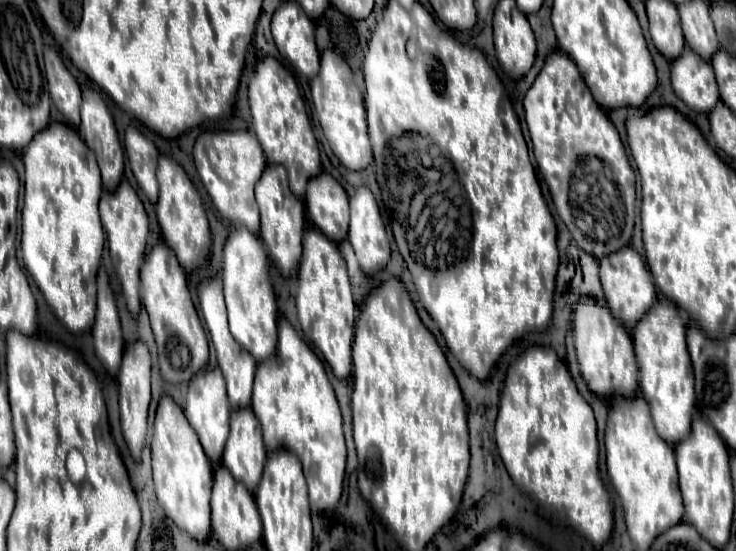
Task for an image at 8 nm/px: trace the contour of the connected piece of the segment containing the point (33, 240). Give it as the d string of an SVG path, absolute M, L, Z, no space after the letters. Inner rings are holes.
M53 121L45 127L45 131L39 131L29 147L23 153L23 161L25 161L25 197L23 197L23 211L21 211L21 219L23 219L23 231L21 231L21 251L23 251L23 263L27 273L35 279L37 287L41 289L41 293L45 295L51 311L57 315L59 321L63 321L71 331L89 331L93 325L93 317L95 317L95 277L97 277L97 269L101 263L101 255L103 255L103 243L105 243L105 231L101 227L101 219L99 219L99 197L101 197L101 175L99 175L99 167L95 161L93 151L87 149L87 145L83 143L83 139L79 137L79 133L75 129L71 129L65 123Z

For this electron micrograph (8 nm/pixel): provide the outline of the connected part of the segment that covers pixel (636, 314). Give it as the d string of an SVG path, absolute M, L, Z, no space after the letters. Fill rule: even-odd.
M623 247L621 251L615 251L613 255L605 255L605 259L601 259L599 265L601 265L601 285L605 291L607 307L613 311L613 315L621 323L625 325L637 323L645 315L645 311L649 311L649 307L653 305L657 297L655 285L651 281L651 275L645 267L643 257L633 247Z

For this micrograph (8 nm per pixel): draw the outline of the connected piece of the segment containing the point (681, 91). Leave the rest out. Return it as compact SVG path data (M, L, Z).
M685 47L685 51L671 65L671 85L677 97L681 97L693 111L709 113L719 101L711 63L697 59L689 47Z

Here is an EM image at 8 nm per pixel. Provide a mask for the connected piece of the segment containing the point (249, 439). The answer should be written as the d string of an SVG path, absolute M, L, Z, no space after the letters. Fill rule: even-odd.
M231 411L231 431L221 459L225 467L249 491L255 491L265 459L267 451L265 443L261 443L261 427L257 427L253 411Z

